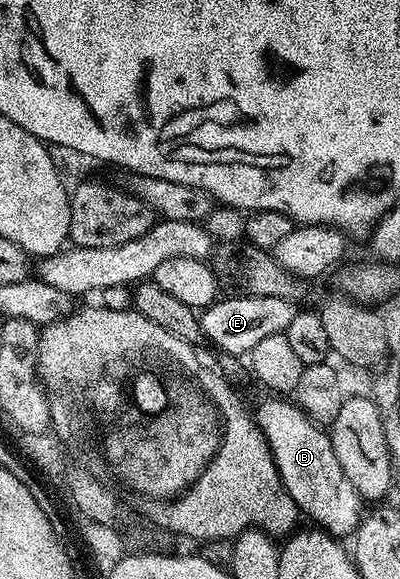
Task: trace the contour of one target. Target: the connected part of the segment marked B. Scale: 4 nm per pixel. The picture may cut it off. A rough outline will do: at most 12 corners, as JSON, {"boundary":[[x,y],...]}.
{"boundary":[[288,400],[254,421],[297,511],[355,535],[362,499],[331,437]]}

